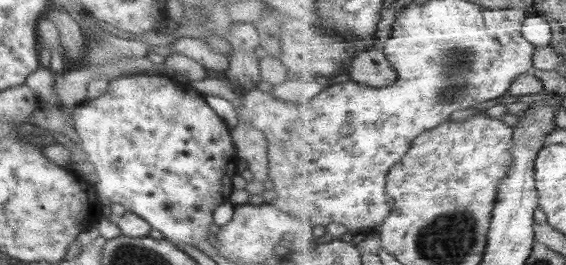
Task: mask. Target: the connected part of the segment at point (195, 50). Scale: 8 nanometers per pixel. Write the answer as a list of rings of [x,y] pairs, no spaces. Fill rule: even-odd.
[[[175,37],[170,47],[172,53],[190,57],[206,69],[223,72],[230,67],[229,59],[223,54],[215,52],[215,50],[207,44],[206,40],[201,38]]]

